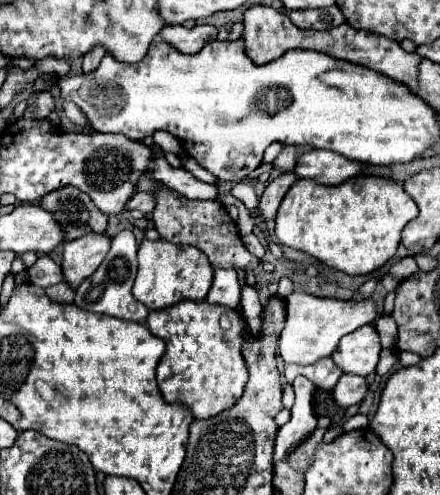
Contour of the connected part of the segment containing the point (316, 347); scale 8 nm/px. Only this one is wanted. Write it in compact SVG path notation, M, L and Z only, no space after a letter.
M293 292L285 300L285 326L279 338L279 356L283 362L291 364L313 364L319 358L331 356L331 352L337 348L339 340L365 326L373 324L379 316L379 306L373 298L319 298L311 296L307 292Z

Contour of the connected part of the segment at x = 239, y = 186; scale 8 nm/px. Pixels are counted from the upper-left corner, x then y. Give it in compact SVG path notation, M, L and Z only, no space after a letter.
M236 183L231 193L240 199L249 210L258 209L259 199L250 183Z

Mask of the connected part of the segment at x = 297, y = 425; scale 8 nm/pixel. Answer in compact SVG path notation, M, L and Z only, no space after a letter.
M297 376L293 380L293 388L295 404L291 408L291 420L277 432L275 460L281 460L285 452L293 452L293 448L297 448L297 444L317 428L317 416L313 414L315 386L305 376Z

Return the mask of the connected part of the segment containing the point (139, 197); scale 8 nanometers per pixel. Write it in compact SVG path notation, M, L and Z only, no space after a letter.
M137 192L127 204L127 210L135 210L135 208L149 216L153 212L153 208L155 208L155 196L149 194L149 192Z

